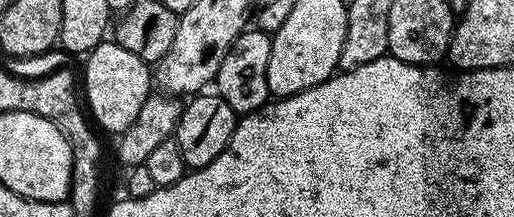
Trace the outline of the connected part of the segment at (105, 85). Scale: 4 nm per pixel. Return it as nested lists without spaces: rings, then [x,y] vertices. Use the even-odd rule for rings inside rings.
[[[102,42],[99,47],[88,53],[84,60],[83,100],[88,111],[93,111],[91,116],[96,127],[98,129],[106,128],[107,131],[114,132],[114,134],[126,132],[131,126],[131,122],[135,122],[145,99],[151,95],[150,65],[146,61],[140,60],[135,54],[131,54],[131,50],[123,50],[123,46],[119,46],[116,42]]]

